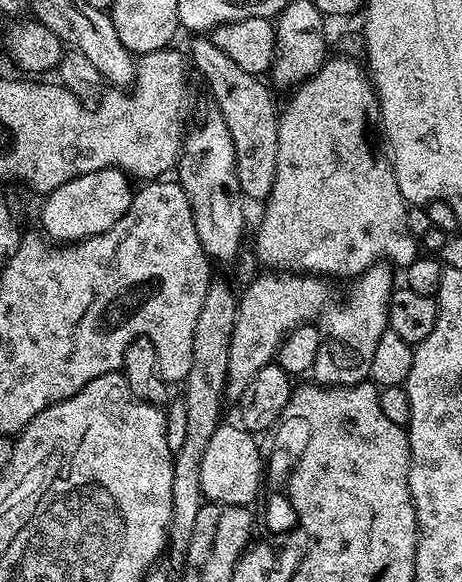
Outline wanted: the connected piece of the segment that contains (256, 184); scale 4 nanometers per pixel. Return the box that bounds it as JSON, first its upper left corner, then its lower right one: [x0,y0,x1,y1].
[188,34,279,202]

